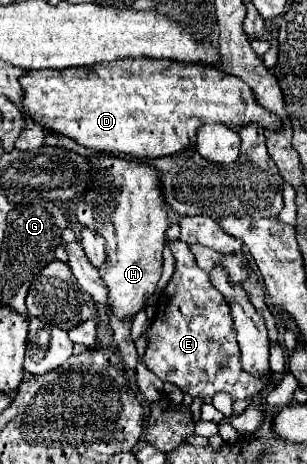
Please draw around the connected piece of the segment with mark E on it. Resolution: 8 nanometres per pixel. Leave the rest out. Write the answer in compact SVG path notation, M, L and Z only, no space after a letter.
M174 240L170 249L176 261L176 272L158 300L158 314L146 334L148 346L144 364L162 382L178 386L192 398L214 396L216 392L226 392L234 400L254 398L270 385L272 375L255 378L244 372L226 300L210 284L208 274L198 268L188 244Z

